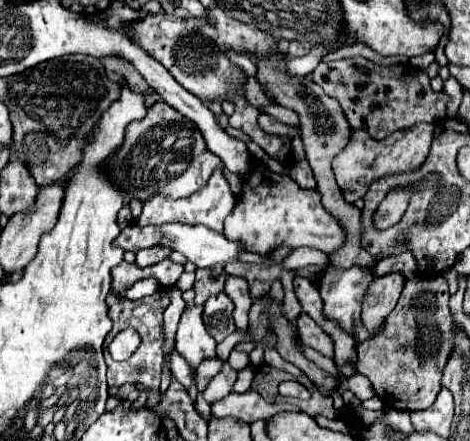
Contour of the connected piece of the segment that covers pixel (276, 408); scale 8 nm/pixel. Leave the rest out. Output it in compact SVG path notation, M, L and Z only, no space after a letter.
M252 388L244 394L228 394L226 398L212 404L214 418L234 416L234 418L246 420L248 424L254 420L268 420L282 411L301 412L298 407L290 403L268 404Z

